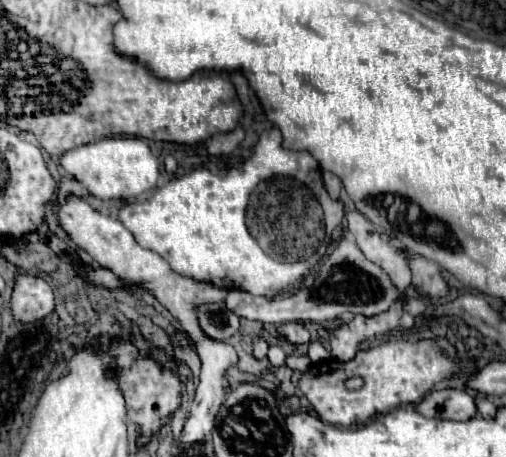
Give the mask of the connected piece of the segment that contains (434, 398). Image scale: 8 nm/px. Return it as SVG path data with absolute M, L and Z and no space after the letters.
M447 388L429 392L427 398L423 398L421 404L417 406L417 412L421 412L427 418L461 422L477 416L477 404L469 392Z

